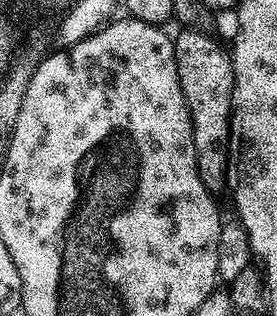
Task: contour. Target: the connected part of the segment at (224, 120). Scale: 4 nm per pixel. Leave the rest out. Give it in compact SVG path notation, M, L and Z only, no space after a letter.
M184 28L183 33L175 33L175 62L177 63L177 75L181 79L181 91L187 100L187 106L191 112L191 122L193 123L193 135L195 136L195 154L199 160L199 174L201 179L207 184L207 188L218 191L223 185L223 180L227 177L227 137L232 136L231 114L233 106L231 96L235 86L235 72L231 66L231 59L228 50L222 49L213 38L210 32L198 29Z

